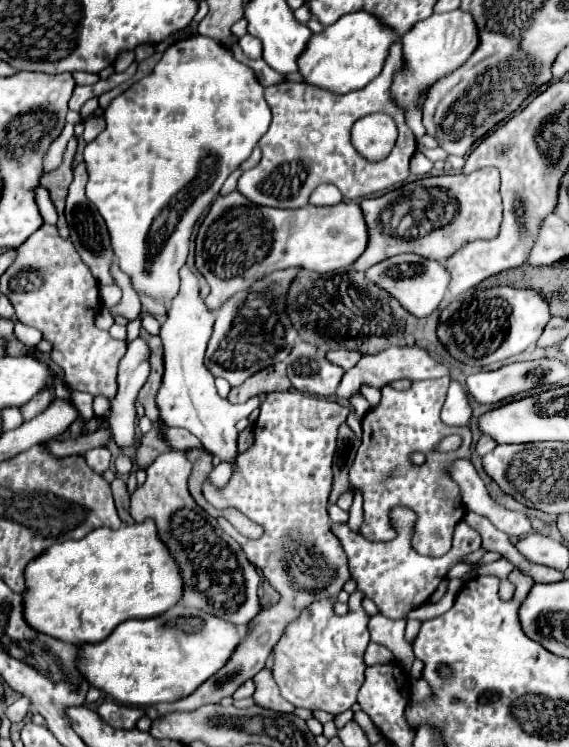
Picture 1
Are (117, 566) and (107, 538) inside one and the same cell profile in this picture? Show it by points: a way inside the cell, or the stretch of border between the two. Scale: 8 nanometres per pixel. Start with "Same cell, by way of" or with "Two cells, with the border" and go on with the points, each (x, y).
Same cell, by way of (107, 554)

